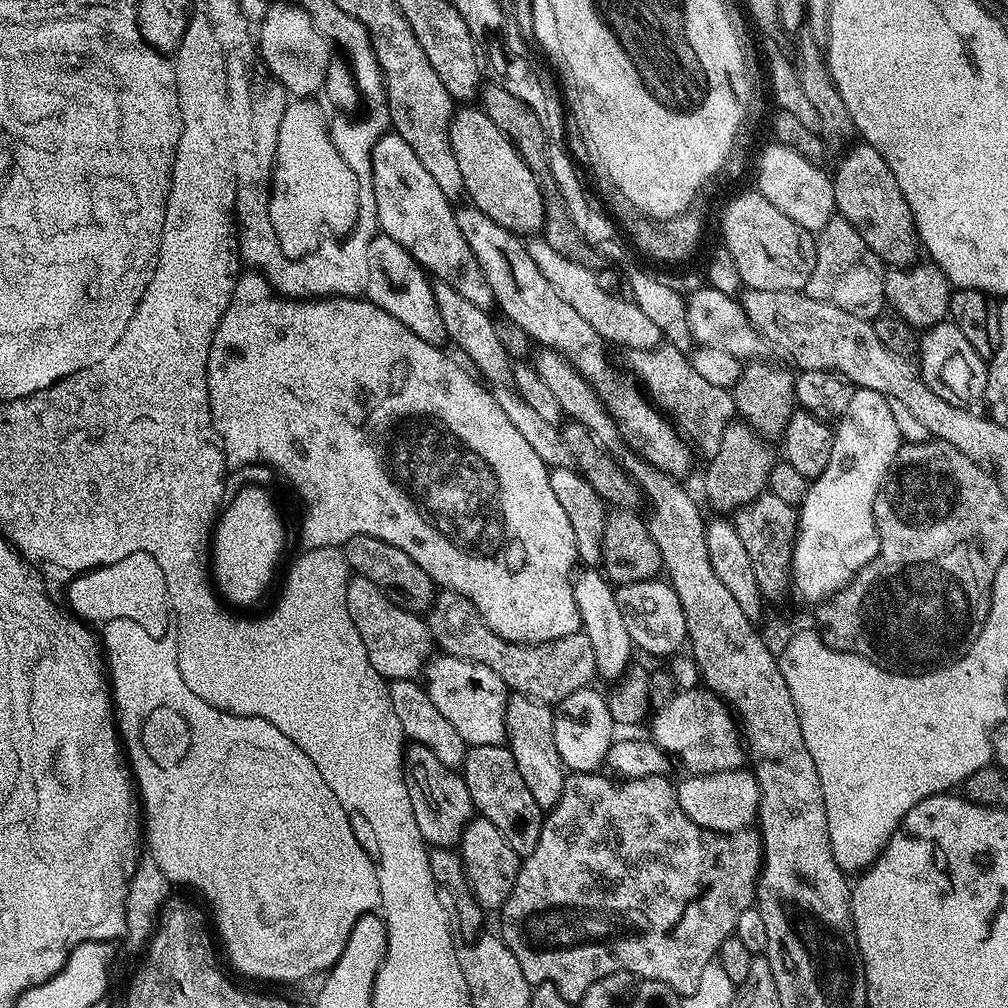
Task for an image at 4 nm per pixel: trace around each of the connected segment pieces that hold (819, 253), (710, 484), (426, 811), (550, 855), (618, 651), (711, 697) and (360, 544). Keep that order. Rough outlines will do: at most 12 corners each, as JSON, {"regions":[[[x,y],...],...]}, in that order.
{"regions":[[[837,214],[816,236],[805,296],[869,322],[886,265]],[[743,422],[707,461],[713,513],[732,514],[768,486],[773,445]],[[424,743],[404,781],[424,843],[459,845],[474,816],[463,775]],[[565,775],[498,909],[529,984],[677,997],[753,907],[759,831],[667,775]],[[592,566],[575,573],[580,627],[597,673],[615,682],[634,645],[613,585]],[[703,687],[655,709],[652,743],[685,773],[745,763],[729,705]],[[350,538],[349,569],[401,613],[427,613],[430,574],[382,538]]]}

